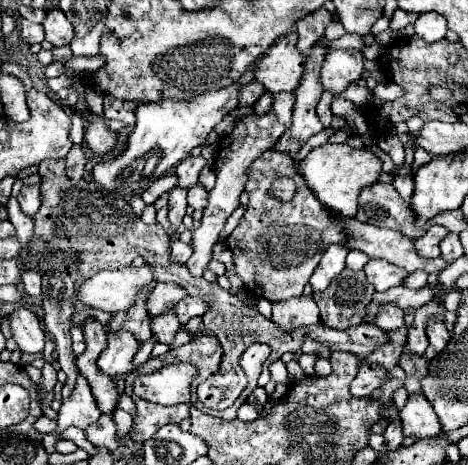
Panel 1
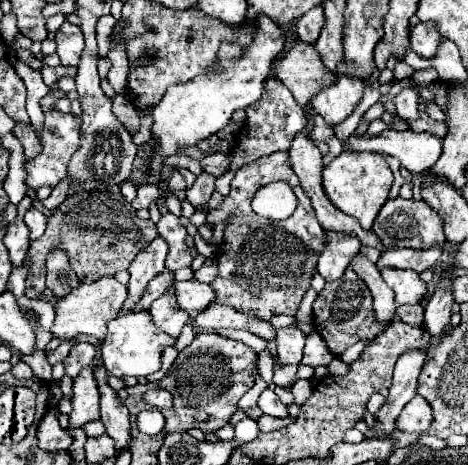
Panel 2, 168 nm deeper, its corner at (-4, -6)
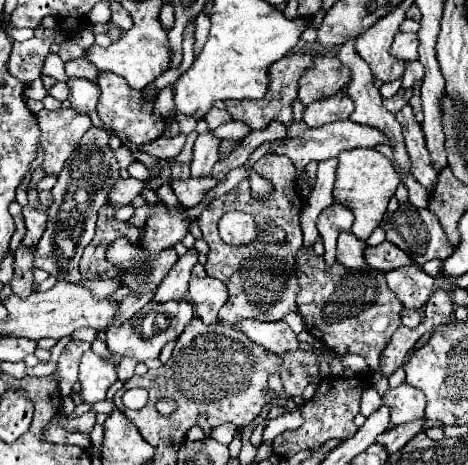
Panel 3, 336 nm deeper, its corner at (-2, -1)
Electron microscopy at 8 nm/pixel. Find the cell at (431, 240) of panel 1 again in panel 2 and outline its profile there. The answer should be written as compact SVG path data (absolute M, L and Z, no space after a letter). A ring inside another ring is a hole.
M389 248L381 252L377 260L377 268L397 268L397 270L415 270L423 272L431 268L441 256L441 248L429 250L413 250L413 248Z

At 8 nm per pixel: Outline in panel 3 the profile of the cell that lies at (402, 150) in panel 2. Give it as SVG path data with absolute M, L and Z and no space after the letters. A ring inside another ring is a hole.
M351 119L345 121L335 121L329 125L323 125L319 129L307 129L303 133L303 137L289 141L287 145L273 145L271 153L279 153L279 155L287 155L297 169L305 169L305 165L309 161L325 161L331 157L337 157L341 151L347 149L357 149L357 147L377 147L377 145L391 145L391 137L385 131L379 131L375 127L367 127L367 125L359 125Z

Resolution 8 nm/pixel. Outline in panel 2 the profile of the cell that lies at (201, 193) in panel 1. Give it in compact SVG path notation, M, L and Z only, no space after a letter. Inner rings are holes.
M201 172L195 182L187 188L187 200L193 204L193 206L203 206L209 202L211 194L213 194L213 182L215 182L215 176L213 174L207 174L207 172Z

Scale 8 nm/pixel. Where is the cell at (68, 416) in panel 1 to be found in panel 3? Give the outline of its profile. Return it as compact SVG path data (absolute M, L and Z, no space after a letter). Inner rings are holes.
M93 351L83 353L79 365L79 383L81 383L81 399L83 403L103 401L107 389L117 381L117 371L111 361L101 361Z

